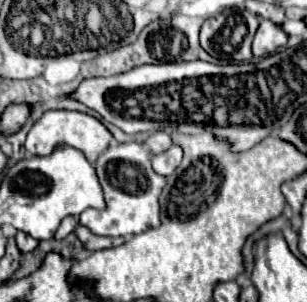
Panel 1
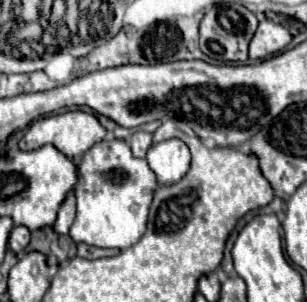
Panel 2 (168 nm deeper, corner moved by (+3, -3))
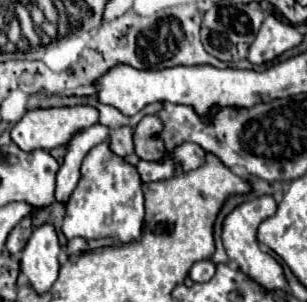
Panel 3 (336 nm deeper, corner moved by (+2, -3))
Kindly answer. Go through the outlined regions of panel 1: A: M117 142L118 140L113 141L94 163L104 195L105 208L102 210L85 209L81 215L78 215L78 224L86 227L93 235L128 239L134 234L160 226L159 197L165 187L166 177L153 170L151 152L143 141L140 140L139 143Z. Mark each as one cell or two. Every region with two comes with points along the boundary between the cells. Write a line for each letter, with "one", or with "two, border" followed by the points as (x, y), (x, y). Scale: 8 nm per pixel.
A: one

